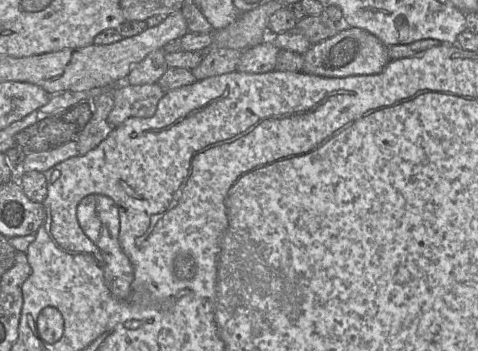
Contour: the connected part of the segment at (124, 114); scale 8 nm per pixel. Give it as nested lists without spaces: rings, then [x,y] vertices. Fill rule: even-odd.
[[[123,82],[113,88],[114,106],[108,115],[112,128],[121,125],[131,117],[150,118],[158,102],[165,94],[159,84],[130,85]]]

